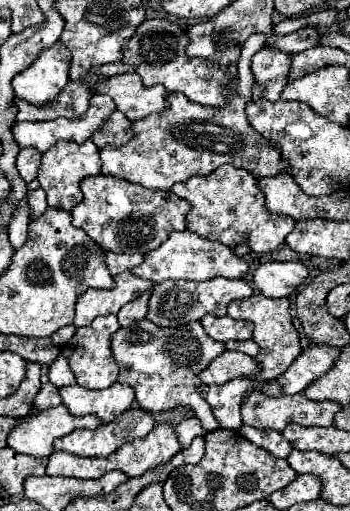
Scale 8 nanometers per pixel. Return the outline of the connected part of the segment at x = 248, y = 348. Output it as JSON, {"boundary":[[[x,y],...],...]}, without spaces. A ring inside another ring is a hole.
{"boundary":[[[249,339],[249,341],[229,341],[229,343],[225,343],[225,347],[229,351],[241,351],[249,357],[255,357],[259,353],[259,345],[253,339]]]}

